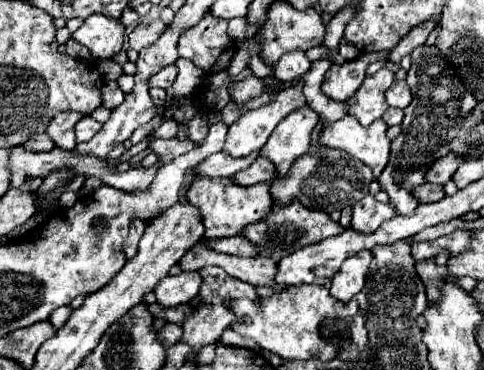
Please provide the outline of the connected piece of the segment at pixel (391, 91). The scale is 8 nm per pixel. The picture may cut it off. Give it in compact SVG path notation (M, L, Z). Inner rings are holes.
M394 82L388 90L386 90L386 100L390 106L394 108L406 108L412 100L412 94L410 94L410 88L406 82Z

